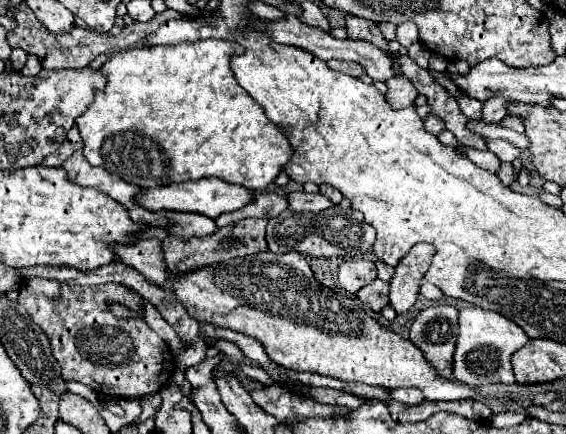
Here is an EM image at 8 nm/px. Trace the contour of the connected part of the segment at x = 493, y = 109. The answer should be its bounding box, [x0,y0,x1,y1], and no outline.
[481,97,509,123]

